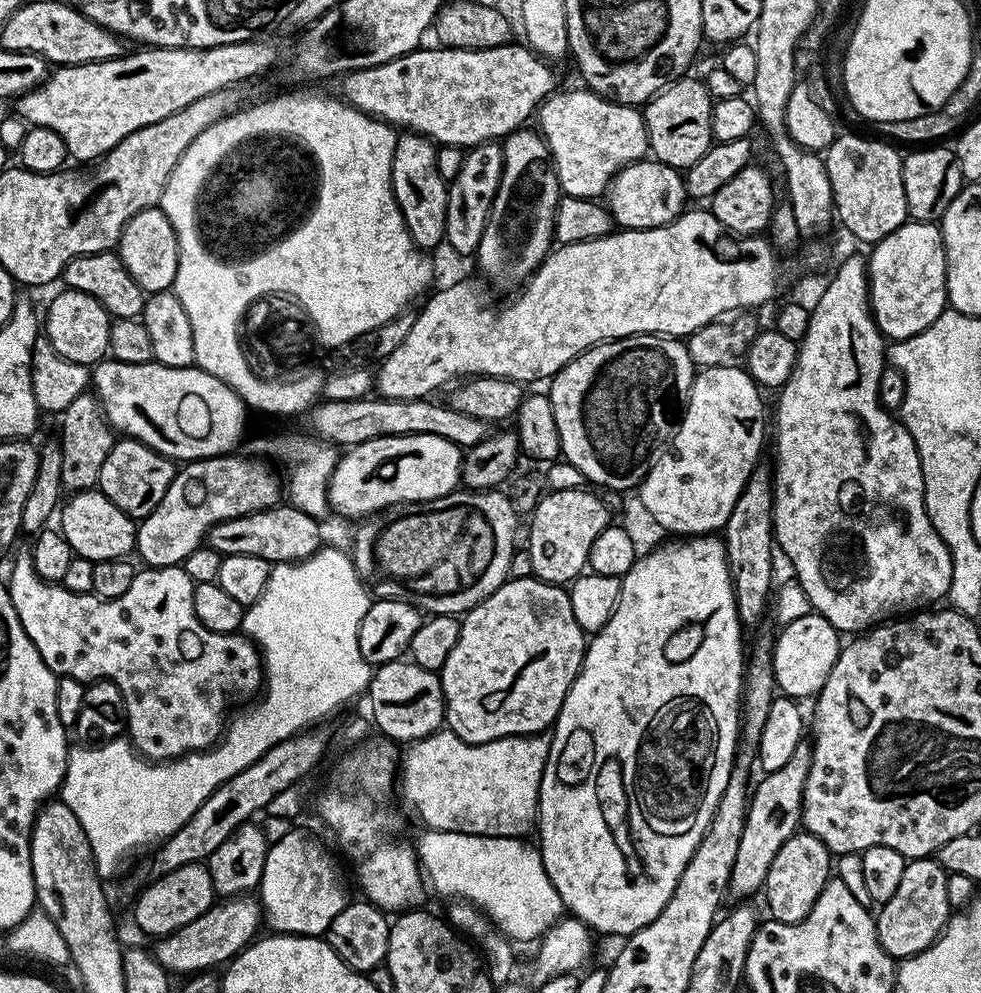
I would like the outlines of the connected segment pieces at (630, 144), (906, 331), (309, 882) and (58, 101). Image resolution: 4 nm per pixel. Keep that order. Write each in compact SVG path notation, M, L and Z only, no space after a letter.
M579 87L573 92L553 92L540 105L534 120L540 123L538 131L552 155L561 193L590 200L603 197L613 176L627 164L645 159L650 149L639 107L605 100L587 87Z
M905 222L894 234L886 234L867 253L868 303L881 333L889 341L916 336L946 310L948 279L944 237L932 222Z
M291 830L283 835L278 841L269 843L268 853L266 854L266 866L262 870L262 878L260 879L260 887L258 889L258 899L260 901L260 907L262 909L262 920L265 925L268 924L273 933L283 934L286 936L319 936L323 937L327 933L330 922L334 922L334 918L338 918L338 914L342 914L342 910L350 903L350 896L344 893L344 884L340 881L340 868L336 865L334 857L328 853L328 848L320 840L315 840L308 832L297 832L297 830Z
M253 38L213 48L145 47L143 50L136 50L140 52L133 56L125 54L117 60L60 66L37 88L19 97L15 101L14 112L33 128L54 130L54 134L58 134L66 142L69 157L73 161L76 159L96 162L107 156L114 146L118 146L122 138L134 134L134 130L142 130L142 126L162 122L162 118L182 110L182 106L190 106L190 102L198 98L206 98L206 94L214 94L214 90L243 85L243 80L266 71L276 60L276 48L270 41L260 39L264 38Z

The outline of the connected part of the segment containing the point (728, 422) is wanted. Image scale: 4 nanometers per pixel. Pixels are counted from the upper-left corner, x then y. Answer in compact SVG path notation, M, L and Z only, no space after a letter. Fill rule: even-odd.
M743 367L697 371L670 441L670 448L676 452L665 451L638 489L653 522L672 532L668 534L702 536L719 533L726 526L738 494L742 494L750 474L761 463L764 400L760 395L760 385Z

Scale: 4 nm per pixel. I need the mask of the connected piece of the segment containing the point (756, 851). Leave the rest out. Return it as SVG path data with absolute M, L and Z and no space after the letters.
M802 742L793 756L786 761L786 766L761 775L761 780L755 781L746 826L742 830L742 842L738 842L738 855L734 857L734 870L728 883L731 895L752 898L761 891L766 882L766 874L770 874L770 862L782 850L782 842L798 831L802 824L804 811L804 791L806 790L806 774L810 774L812 761L811 743Z

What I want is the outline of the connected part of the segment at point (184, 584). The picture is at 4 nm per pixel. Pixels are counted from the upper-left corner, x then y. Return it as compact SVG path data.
M24 550L24 552L17 554L16 561L13 562L12 569L9 570L8 577L6 577L6 583L14 610L22 622L22 630L26 630L26 634L30 638L30 642L34 642L42 662L52 673L58 678L69 676L82 682L85 686L95 684L98 680L112 680L114 686L118 686L118 690L122 690L122 698L126 698L126 714L128 715L127 739L146 760L167 762L176 759L177 756L186 756L189 752L202 752L213 747L226 727L224 707L227 706L228 700L224 696L253 695L252 697L255 697L261 691L266 673L259 647L243 634L230 632L218 634L214 630L206 630L206 626L202 626L202 622L198 622L198 614L194 614L194 585L191 578L184 573L183 567L145 567L143 570L137 571L134 583L131 584L130 590L126 590L126 594L122 594L122 598L103 600L101 596L94 596L86 592L71 592L64 588L63 583L42 579L32 564L31 551Z

